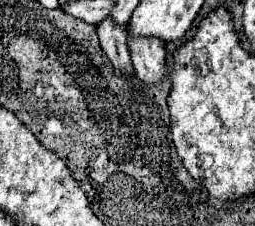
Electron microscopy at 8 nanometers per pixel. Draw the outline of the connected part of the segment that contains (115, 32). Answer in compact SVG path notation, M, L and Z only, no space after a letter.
M105 17L97 25L97 35L99 35L99 41L101 41L101 49L107 53L107 57L117 67L117 71L127 69L131 73L133 71L133 65L131 65L129 51L127 51L127 35L125 35L125 29L119 27L113 21L113 17Z

